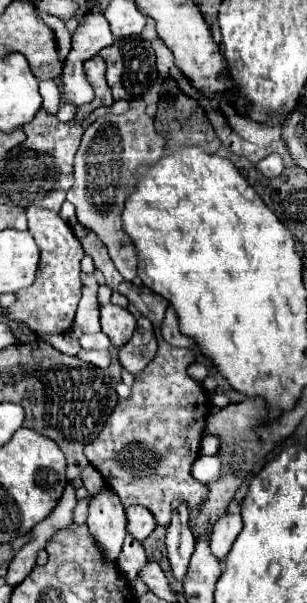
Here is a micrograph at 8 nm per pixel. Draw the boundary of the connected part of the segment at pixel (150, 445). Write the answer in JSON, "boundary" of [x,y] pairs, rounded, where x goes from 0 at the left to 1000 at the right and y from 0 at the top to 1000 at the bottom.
{"boundary":[[[283,385],[283,391],[257,401],[277,421],[303,428],[309,444],[336,451],[349,474],[414,491],[414,498],[498,534],[518,567],[511,590],[472,614],[440,620],[427,657],[388,663],[329,720],[283,736],[277,756],[290,769],[329,783],[349,806],[388,823],[401,842],[472,839],[505,856],[518,872],[550,876],[564,849],[557,836],[570,829],[603,829],[616,849],[642,856],[655,836],[668,836],[681,823],[674,806],[642,799],[622,786],[622,773],[648,756],[648,733],[674,706],[668,690],[687,683],[681,657],[668,643],[609,620],[609,607],[635,600],[635,584],[570,577],[524,557],[524,534],[550,501],[472,474],[446,478],[440,471],[401,464],[349,425],[342,405],[303,385]]]}

